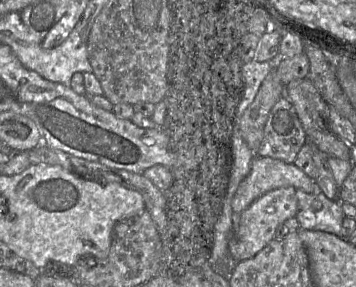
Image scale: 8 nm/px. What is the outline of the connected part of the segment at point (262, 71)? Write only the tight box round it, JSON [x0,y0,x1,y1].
[236,59,274,120]

